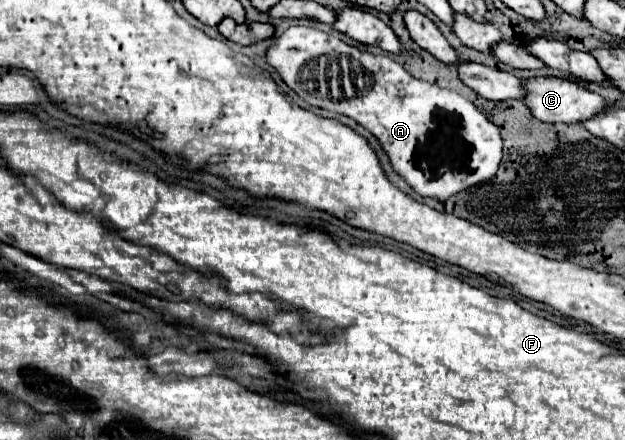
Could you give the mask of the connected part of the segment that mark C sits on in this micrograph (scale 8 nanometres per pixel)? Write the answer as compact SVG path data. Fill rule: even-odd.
M541 76L541 78L527 78L521 82L521 86L525 88L525 106L531 110L531 114L541 120L541 122L565 122L565 124L573 124L573 122L583 122L589 116L595 116L597 112L605 110L607 104L605 100L591 92L589 88L571 82L571 80L563 80L563 78L553 78L553 76Z

